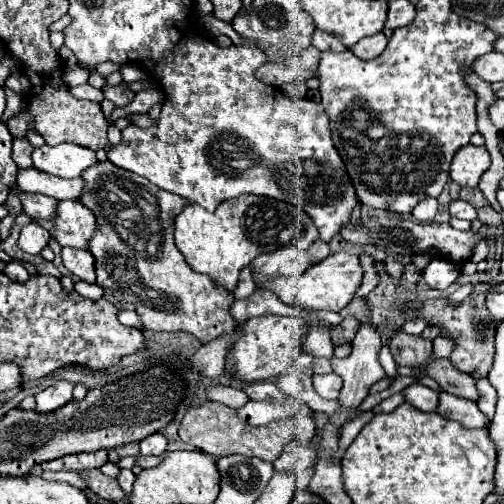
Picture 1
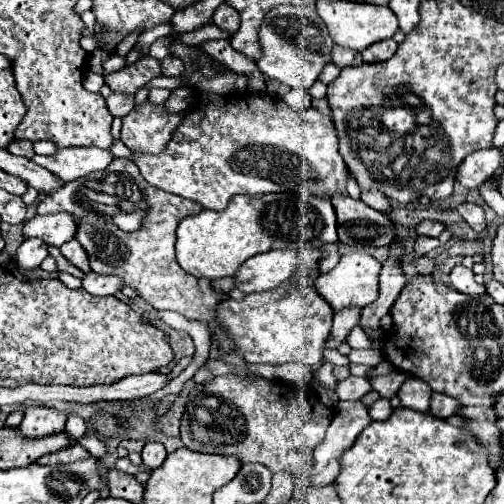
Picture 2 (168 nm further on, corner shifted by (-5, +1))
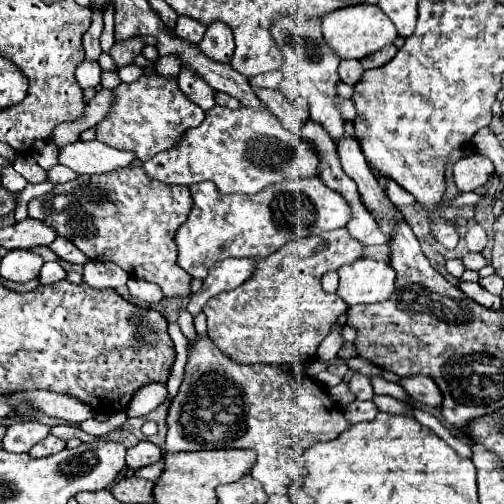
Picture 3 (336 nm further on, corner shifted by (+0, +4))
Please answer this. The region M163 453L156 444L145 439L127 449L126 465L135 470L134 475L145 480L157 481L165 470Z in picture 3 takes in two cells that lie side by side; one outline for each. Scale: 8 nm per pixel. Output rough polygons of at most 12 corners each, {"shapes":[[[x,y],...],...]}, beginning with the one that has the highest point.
{"shapes":[[[145,439],[127,449],[126,465],[132,470],[163,458],[156,444]],[[163,457],[154,464],[135,470],[134,475],[157,481],[163,474]]]}

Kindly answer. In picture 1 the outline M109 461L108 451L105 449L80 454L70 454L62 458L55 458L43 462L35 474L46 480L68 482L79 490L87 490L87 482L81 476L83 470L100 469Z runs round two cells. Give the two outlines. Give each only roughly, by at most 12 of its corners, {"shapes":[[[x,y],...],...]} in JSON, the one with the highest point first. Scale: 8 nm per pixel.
{"shapes":[[[108,451],[70,454],[43,462],[51,472],[100,469]],[[36,470],[46,480],[68,482],[79,490],[87,490],[87,482],[80,472]]]}

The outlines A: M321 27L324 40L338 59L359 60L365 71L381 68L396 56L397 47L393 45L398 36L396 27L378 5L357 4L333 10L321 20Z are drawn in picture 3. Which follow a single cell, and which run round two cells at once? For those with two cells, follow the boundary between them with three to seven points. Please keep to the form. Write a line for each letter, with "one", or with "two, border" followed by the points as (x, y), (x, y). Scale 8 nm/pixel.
A: two, border (392, 45), (371, 53), (361, 61)

